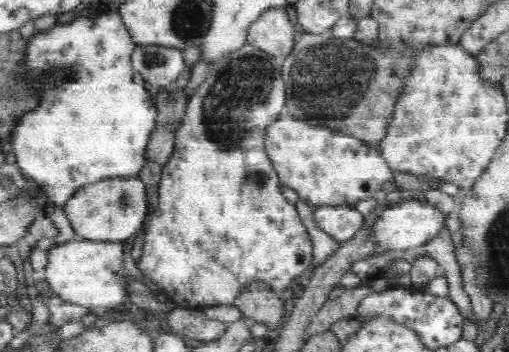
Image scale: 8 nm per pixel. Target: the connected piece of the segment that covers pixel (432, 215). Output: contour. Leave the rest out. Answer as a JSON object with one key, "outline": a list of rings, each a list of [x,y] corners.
{"outline":[[[422,197],[409,199],[406,202],[396,205],[389,205],[376,220],[372,226],[371,238],[375,240],[378,247],[386,250],[408,250],[423,246],[431,242],[442,232],[445,227],[447,213],[441,211],[433,203],[428,203]]]}

